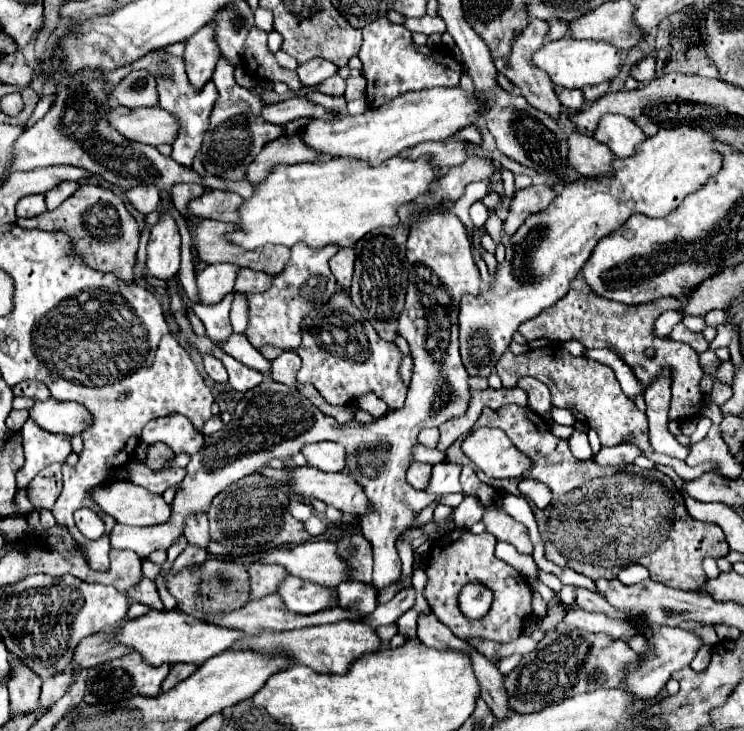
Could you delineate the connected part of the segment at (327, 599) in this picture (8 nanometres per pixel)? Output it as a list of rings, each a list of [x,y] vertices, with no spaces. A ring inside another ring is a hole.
[[[288,576],[278,592],[290,612],[314,614],[326,610],[336,600],[334,588],[324,588],[320,584],[312,584],[310,580],[300,580],[298,576]]]

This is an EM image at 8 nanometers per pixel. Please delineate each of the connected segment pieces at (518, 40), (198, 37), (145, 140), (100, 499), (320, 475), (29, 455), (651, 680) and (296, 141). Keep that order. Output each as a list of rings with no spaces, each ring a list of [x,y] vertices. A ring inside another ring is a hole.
[[[530,20],[530,24],[524,28],[524,32],[520,32],[520,36],[514,38],[512,54],[510,54],[508,58],[504,58],[504,62],[500,62],[500,64],[496,64],[496,66],[498,66],[498,72],[500,72],[500,74],[504,74],[514,86],[520,88],[522,96],[524,96],[534,108],[538,108],[538,110],[550,114],[552,118],[558,118],[562,104],[560,104],[560,100],[558,100],[556,94],[554,94],[554,84],[552,84],[552,80],[548,78],[546,72],[542,72],[540,68],[536,68],[536,66],[532,64],[532,54],[544,46],[548,28],[550,28],[550,24],[544,22],[544,20]]]
[[[212,24],[200,28],[194,36],[186,40],[186,72],[196,88],[202,88],[212,78],[212,68],[220,58],[220,48],[212,36]]]
[[[116,106],[112,108],[108,122],[128,140],[152,146],[172,144],[178,132],[176,118],[170,112],[164,112],[160,106],[136,110]]]
[[[114,480],[92,492],[98,506],[116,522],[128,526],[156,526],[168,522],[172,506],[130,480]]]
[[[310,466],[288,468],[288,472],[294,478],[290,482],[290,488],[304,498],[322,500],[324,504],[358,518],[370,512],[370,502],[364,496],[364,490],[348,472],[328,474]]]
[[[26,420],[22,430],[22,448],[24,448],[24,468],[16,474],[18,489],[26,489],[28,482],[52,462],[66,462],[70,456],[70,436],[52,434],[42,430],[34,420]]]
[[[652,626],[650,654],[642,656],[642,662],[638,664],[638,668],[634,668],[634,666],[628,668],[628,676],[624,678],[622,688],[628,688],[632,694],[636,694],[642,700],[656,698],[658,692],[668,682],[668,678],[672,676],[672,672],[688,666],[694,660],[696,652],[700,650],[702,644],[704,644],[702,638],[692,630],[680,630],[680,628],[668,628],[668,626]]]
[[[300,134],[284,136],[284,138],[278,138],[274,142],[270,142],[268,146],[264,146],[264,150],[248,166],[246,180],[250,180],[252,184],[260,184],[260,180],[266,180],[268,172],[274,166],[314,162],[318,158],[320,156],[316,156],[316,152],[312,152],[312,148],[308,148],[308,144],[304,144],[300,140]]]

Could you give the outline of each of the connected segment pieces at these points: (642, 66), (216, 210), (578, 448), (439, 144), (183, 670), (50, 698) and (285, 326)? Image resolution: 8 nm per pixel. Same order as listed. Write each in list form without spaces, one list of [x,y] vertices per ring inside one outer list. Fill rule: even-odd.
[[[644,58],[640,60],[636,66],[632,66],[632,78],[636,78],[638,82],[650,82],[654,78],[654,66],[656,66],[656,60],[654,58]]]
[[[210,190],[190,202],[190,212],[196,218],[212,218],[220,222],[236,222],[236,208],[244,202],[242,196],[226,190]]]
[[[574,432],[569,440],[569,446],[576,458],[580,458],[580,460],[592,458],[588,436],[584,432]]]
[[[452,136],[448,140],[430,140],[430,142],[418,144],[418,146],[410,148],[408,158],[414,160],[424,154],[430,154],[432,164],[436,164],[436,166],[456,166],[468,158],[466,142],[458,136]]]
[[[174,664],[174,666],[170,668],[170,674],[166,676],[166,680],[164,680],[164,684],[162,684],[162,690],[166,692],[168,688],[174,688],[178,682],[186,680],[194,670],[196,670],[196,666],[192,666],[192,664]]]
[[[58,674],[52,676],[48,680],[42,682],[42,692],[40,692],[40,706],[52,706],[56,700],[60,700],[64,696],[64,692],[68,690],[68,674]]]
[[[294,244],[292,256],[284,272],[274,276],[272,286],[262,294],[248,294],[250,322],[246,338],[254,348],[272,344],[278,348],[296,348],[300,344],[300,322],[314,308],[326,302],[336,292],[336,278],[328,268],[328,260],[340,246],[328,244],[328,248],[308,248],[306,244]]]

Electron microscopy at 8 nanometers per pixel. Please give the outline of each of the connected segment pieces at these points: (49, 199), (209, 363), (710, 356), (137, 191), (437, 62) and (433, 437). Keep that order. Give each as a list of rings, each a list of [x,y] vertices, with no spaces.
[[[68,180],[68,182],[64,182],[64,184],[58,184],[56,188],[52,188],[52,190],[48,190],[46,194],[44,194],[44,198],[46,198],[46,208],[48,210],[54,210],[54,208],[58,208],[68,196],[72,196],[72,192],[76,192],[78,190],[78,182],[72,182],[72,180]]]
[[[204,356],[204,370],[206,374],[214,380],[214,382],[220,382],[220,384],[226,384],[228,382],[228,374],[226,374],[226,368],[222,366],[220,360],[216,360],[214,356]]]
[[[706,350],[704,354],[700,354],[700,364],[702,364],[702,370],[714,378],[714,374],[720,366],[720,360],[716,358],[716,354],[712,350]]]
[[[136,186],[136,188],[130,188],[126,192],[130,204],[140,212],[140,214],[150,214],[154,210],[158,210],[160,206],[160,190],[156,186]]]
[[[380,16],[362,29],[363,42],[358,54],[362,62],[362,74],[368,82],[366,98],[372,108],[378,108],[410,90],[434,88],[434,86],[456,86],[460,82],[462,64],[458,64],[446,48],[438,48],[434,54],[424,56],[414,48],[412,32],[402,24],[392,24],[386,16]]]
[[[436,428],[422,430],[422,432],[418,434],[418,442],[422,444],[422,446],[436,448],[436,444],[438,444],[438,430],[436,430]]]

